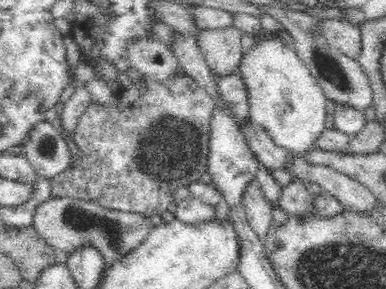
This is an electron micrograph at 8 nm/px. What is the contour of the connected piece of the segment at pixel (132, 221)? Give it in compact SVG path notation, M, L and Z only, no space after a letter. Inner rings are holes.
M55 197L50 198L36 210L33 225L50 246L57 251L66 252L69 256L77 254L84 248L95 250L102 257L106 269L122 262L128 254L132 254L138 246L142 246L153 229L149 219L139 214L106 210L95 202Z

